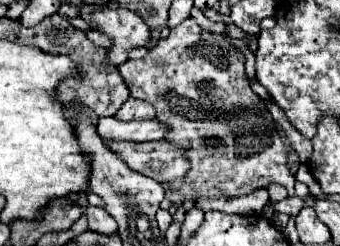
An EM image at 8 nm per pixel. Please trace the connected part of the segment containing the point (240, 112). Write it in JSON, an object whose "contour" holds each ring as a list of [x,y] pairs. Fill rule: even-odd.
{"contour":[[[192,18],[170,30],[170,36],[160,40],[144,58],[126,60],[120,74],[130,90],[130,96],[146,100],[156,108],[156,120],[166,124],[166,142],[178,144],[186,154],[190,168],[182,180],[178,194],[182,198],[234,198],[250,194],[256,188],[282,184],[288,192],[294,190],[294,174],[286,162],[286,146],[278,134],[278,126],[252,92],[244,74],[244,54],[218,34],[202,30]]]}

